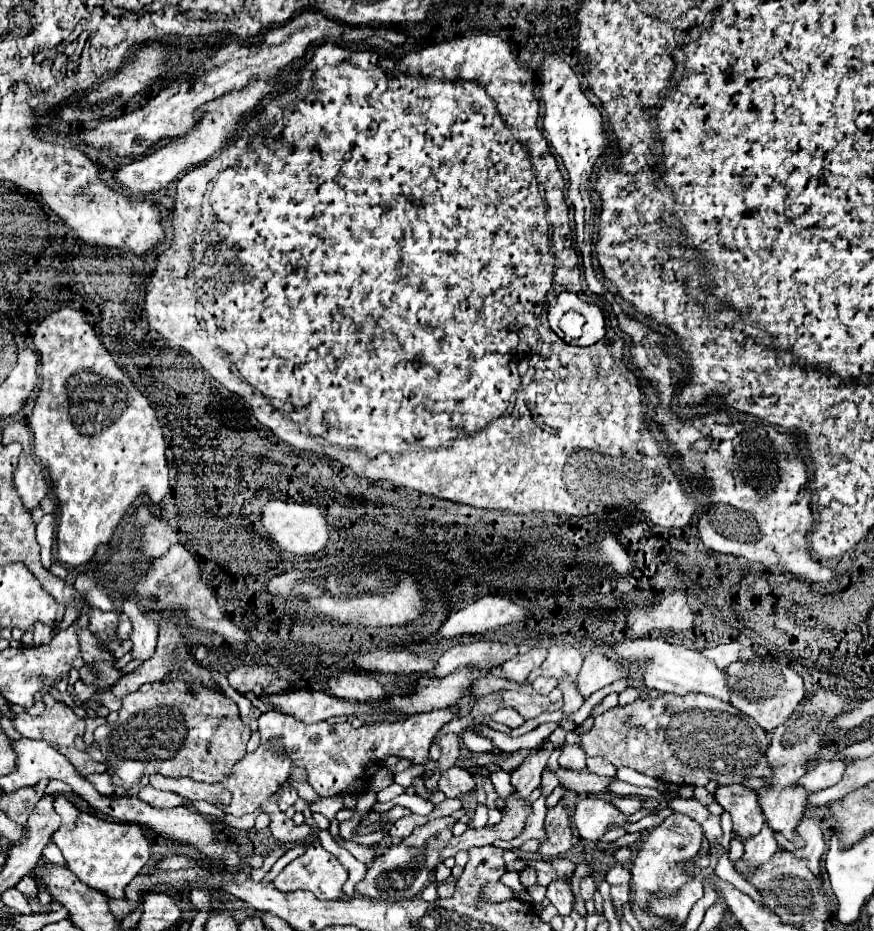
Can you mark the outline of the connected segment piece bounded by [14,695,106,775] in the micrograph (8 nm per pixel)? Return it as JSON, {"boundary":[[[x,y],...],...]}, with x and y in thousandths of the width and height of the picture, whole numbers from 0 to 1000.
{"boundary":[[[50,749],[50,755],[53,755],[53,762],[50,762],[50,766],[48,768],[43,768],[43,770],[37,770],[37,768],[32,768],[32,766],[23,766],[23,768],[18,768],[16,770],[16,781],[18,781],[18,785],[21,787],[25,787],[27,792],[32,792],[32,794],[50,794],[50,796],[55,796],[64,807],[69,807],[71,811],[76,811],[78,815],[80,815],[80,820],[94,830],[94,832],[103,832],[103,830],[119,830],[121,828],[121,824],[117,822],[117,820],[112,820],[112,817],[108,817],[101,809],[92,809],[87,802],[85,802],[85,792],[87,789],[96,789],[96,772],[92,772],[92,770],[87,770],[85,768],[85,764],[76,757],[76,755],[69,755],[69,753],[62,753],[59,749]]]}

